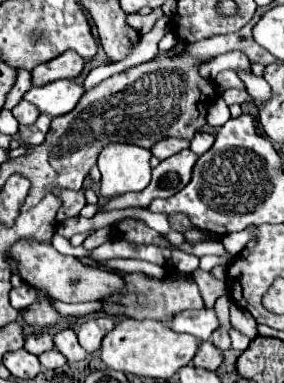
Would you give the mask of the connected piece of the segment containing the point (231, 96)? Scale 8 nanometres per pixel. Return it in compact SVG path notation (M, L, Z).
M227 89L227 91L223 93L223 99L225 99L225 103L227 103L228 106L232 104L241 105L242 103L252 101L252 97L245 89Z

